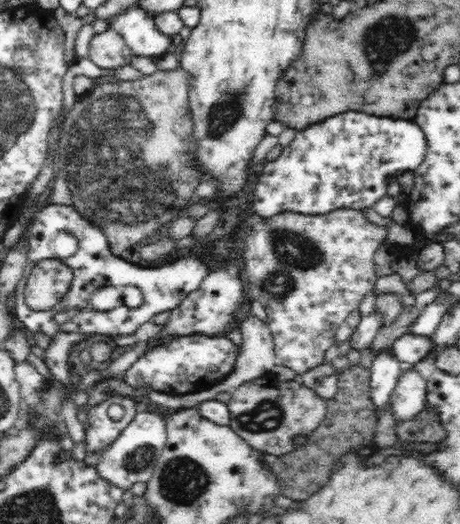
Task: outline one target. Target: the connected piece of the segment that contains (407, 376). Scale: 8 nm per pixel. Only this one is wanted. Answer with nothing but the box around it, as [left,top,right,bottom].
[390,368,427,423]

